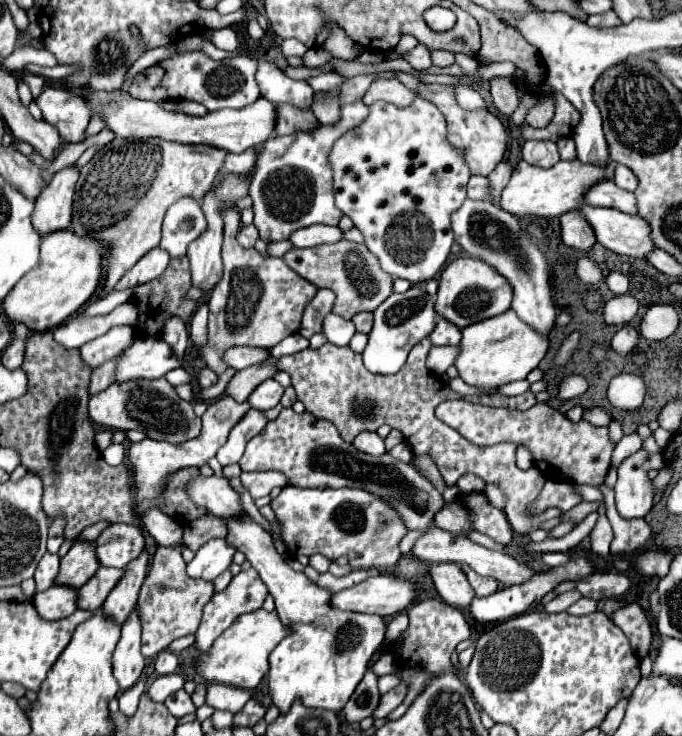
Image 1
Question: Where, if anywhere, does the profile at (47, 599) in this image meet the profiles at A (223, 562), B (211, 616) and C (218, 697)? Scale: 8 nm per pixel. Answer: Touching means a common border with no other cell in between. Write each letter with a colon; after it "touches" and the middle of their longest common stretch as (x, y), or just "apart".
A: apart
B: apart
C: apart

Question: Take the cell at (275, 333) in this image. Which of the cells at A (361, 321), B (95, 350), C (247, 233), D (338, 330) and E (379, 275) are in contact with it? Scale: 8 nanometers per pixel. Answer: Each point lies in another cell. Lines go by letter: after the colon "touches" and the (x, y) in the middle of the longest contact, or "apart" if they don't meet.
A: apart
B: apart
C: touches (239, 242)
D: apart
E: touches (299, 274)

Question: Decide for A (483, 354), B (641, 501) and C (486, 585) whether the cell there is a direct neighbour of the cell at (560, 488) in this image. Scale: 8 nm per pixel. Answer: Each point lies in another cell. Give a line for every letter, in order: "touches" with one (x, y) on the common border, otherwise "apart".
A: apart
B: apart
C: apart

